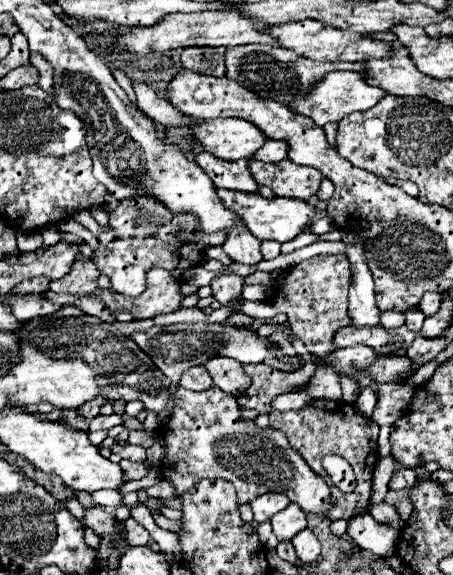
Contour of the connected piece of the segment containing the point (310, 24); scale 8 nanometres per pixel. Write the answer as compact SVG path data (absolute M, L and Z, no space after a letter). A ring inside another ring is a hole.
M304 20L304 22L294 22L294 24L282 24L282 26L266 26L260 30L270 32L280 42L280 48L294 50L298 56L304 56L308 60L320 60L320 62L338 62L338 60L362 62L372 56L382 58L392 50L392 46L386 42L360 38L360 34L356 32L342 32L342 30L318 24L316 20Z

